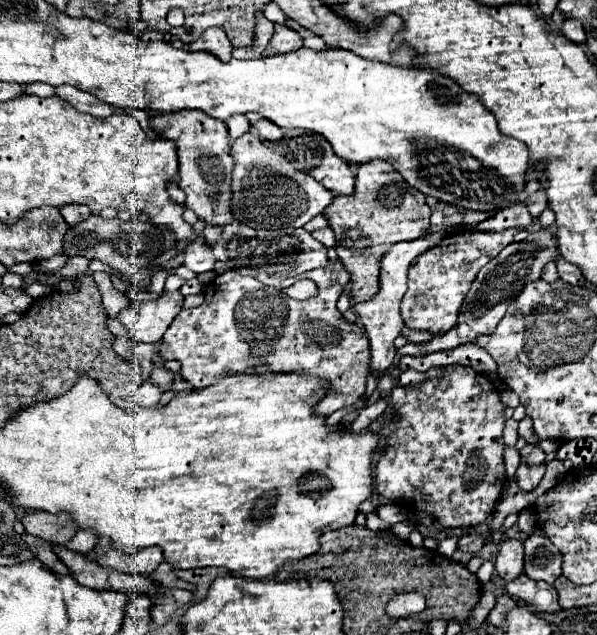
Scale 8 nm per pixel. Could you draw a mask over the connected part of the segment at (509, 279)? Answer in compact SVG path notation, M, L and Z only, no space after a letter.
M540 230L536 234L530 234L528 240L524 242L512 242L508 244L494 260L490 260L490 264L486 264L470 292L466 294L464 298L464 304L460 308L460 316L456 320L456 326L446 332L444 336L436 336L432 342L422 342L422 344L406 344L400 348L400 354L416 354L416 356L424 356L424 354L430 354L430 352L440 352L440 350L452 350L452 348L458 348L460 344L466 344L466 342L472 342L476 340L478 336L484 336L484 334L492 334L496 324L502 320L506 308L510 306L510 302L514 300L514 296L518 296L518 292L522 292L522 288L530 282L530 280L538 280L540 278L540 272L544 268L546 262L554 260L556 256L556 238L548 232L548 230Z

